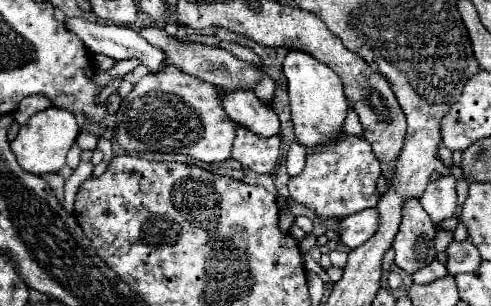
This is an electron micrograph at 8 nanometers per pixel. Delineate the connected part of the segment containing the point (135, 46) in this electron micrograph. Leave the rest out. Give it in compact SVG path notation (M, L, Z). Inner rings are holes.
M76 16L66 18L64 26L76 34L92 54L106 54L114 60L138 58L150 72L160 72L166 66L166 54L142 40L132 28L116 24L102 26L100 22L88 22Z

